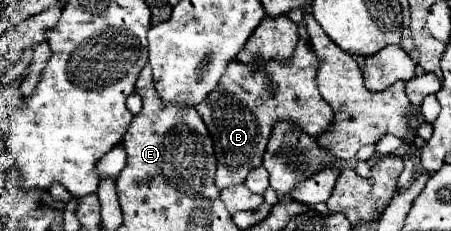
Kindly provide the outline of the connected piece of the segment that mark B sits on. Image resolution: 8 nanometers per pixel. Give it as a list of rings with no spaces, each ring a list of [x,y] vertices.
[[[299,39],[297,47],[289,61],[257,61],[249,67],[241,61],[231,61],[227,65],[219,85],[207,95],[207,101],[195,105],[199,115],[203,117],[217,155],[217,179],[215,185],[225,189],[229,185],[239,185],[245,181],[251,167],[259,167],[267,141],[275,123],[289,121],[299,127],[303,133],[319,135],[329,129],[333,121],[331,105],[323,101],[317,91],[315,75],[317,75],[317,59],[309,49],[307,41]]]

